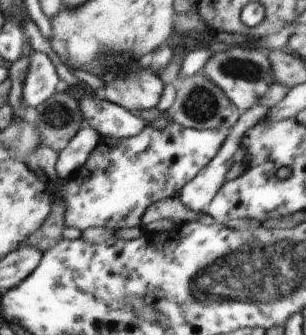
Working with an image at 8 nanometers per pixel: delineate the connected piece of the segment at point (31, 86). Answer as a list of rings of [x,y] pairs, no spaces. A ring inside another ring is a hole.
[[[34,50],[29,54],[29,72],[23,84],[23,100],[27,107],[37,108],[55,94],[60,78],[55,65],[45,52]]]

